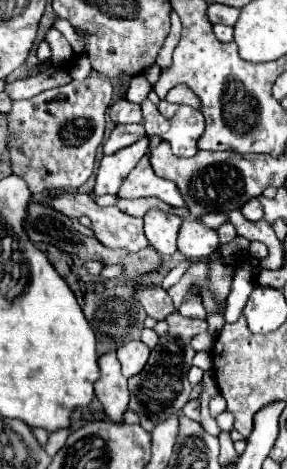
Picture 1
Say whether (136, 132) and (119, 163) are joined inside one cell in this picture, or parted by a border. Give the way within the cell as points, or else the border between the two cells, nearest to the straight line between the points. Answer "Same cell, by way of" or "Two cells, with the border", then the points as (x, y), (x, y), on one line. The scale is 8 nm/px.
Two cells, with the border (105, 156), (114, 155), (117, 151), (122, 151), (125, 147), (138, 143), (143, 137), (147, 136)

